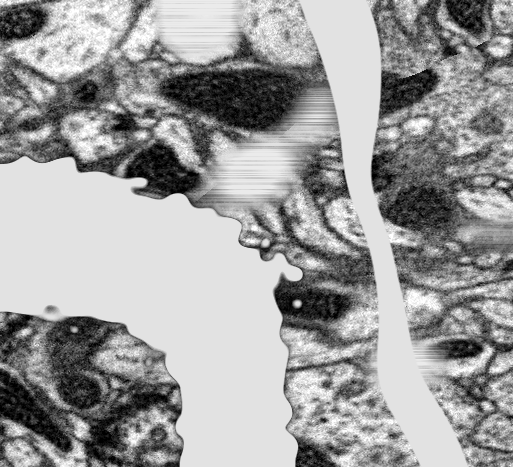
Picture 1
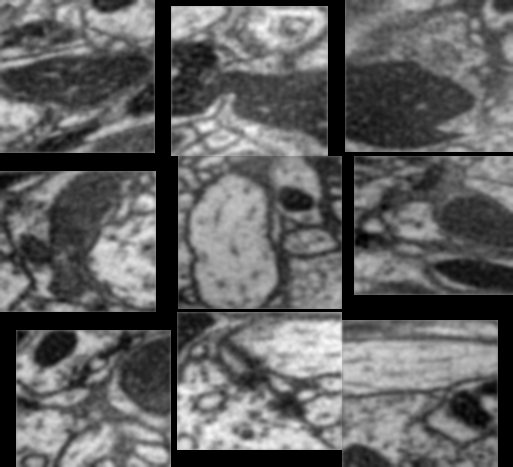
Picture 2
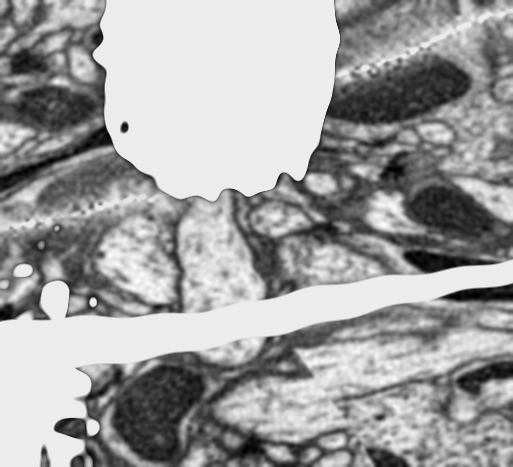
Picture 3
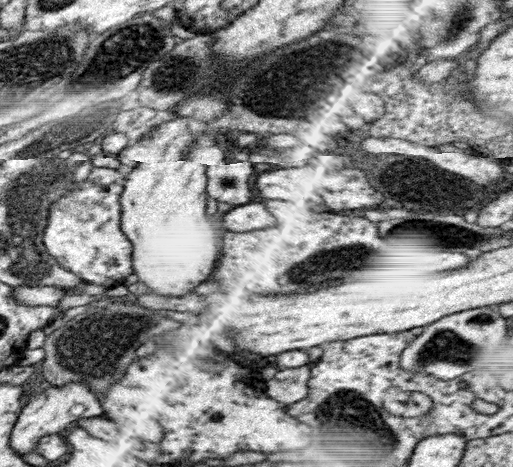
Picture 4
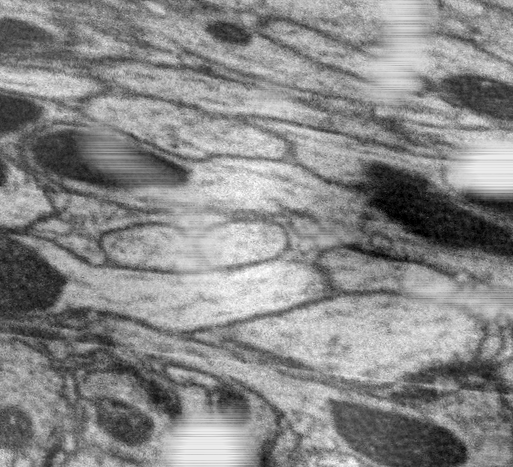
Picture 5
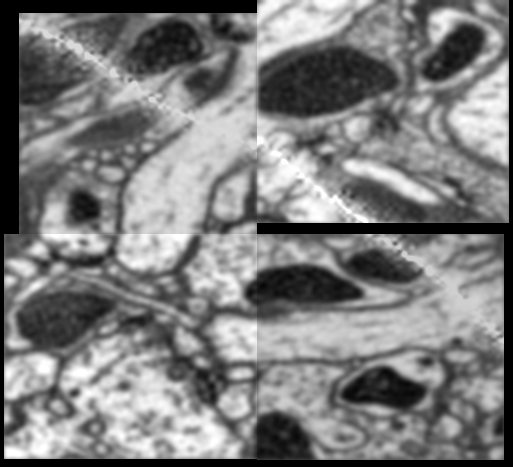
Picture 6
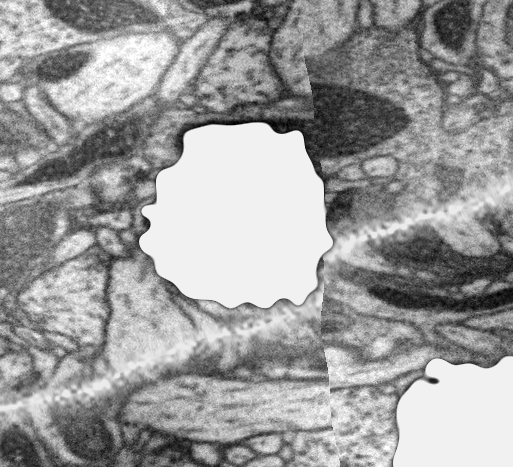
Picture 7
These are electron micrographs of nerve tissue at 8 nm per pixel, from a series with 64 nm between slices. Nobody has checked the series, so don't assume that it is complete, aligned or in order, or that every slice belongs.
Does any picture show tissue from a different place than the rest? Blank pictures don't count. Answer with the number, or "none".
5

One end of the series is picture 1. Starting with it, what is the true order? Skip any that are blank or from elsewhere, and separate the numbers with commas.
1, 7, 3, 2, 4, 6

